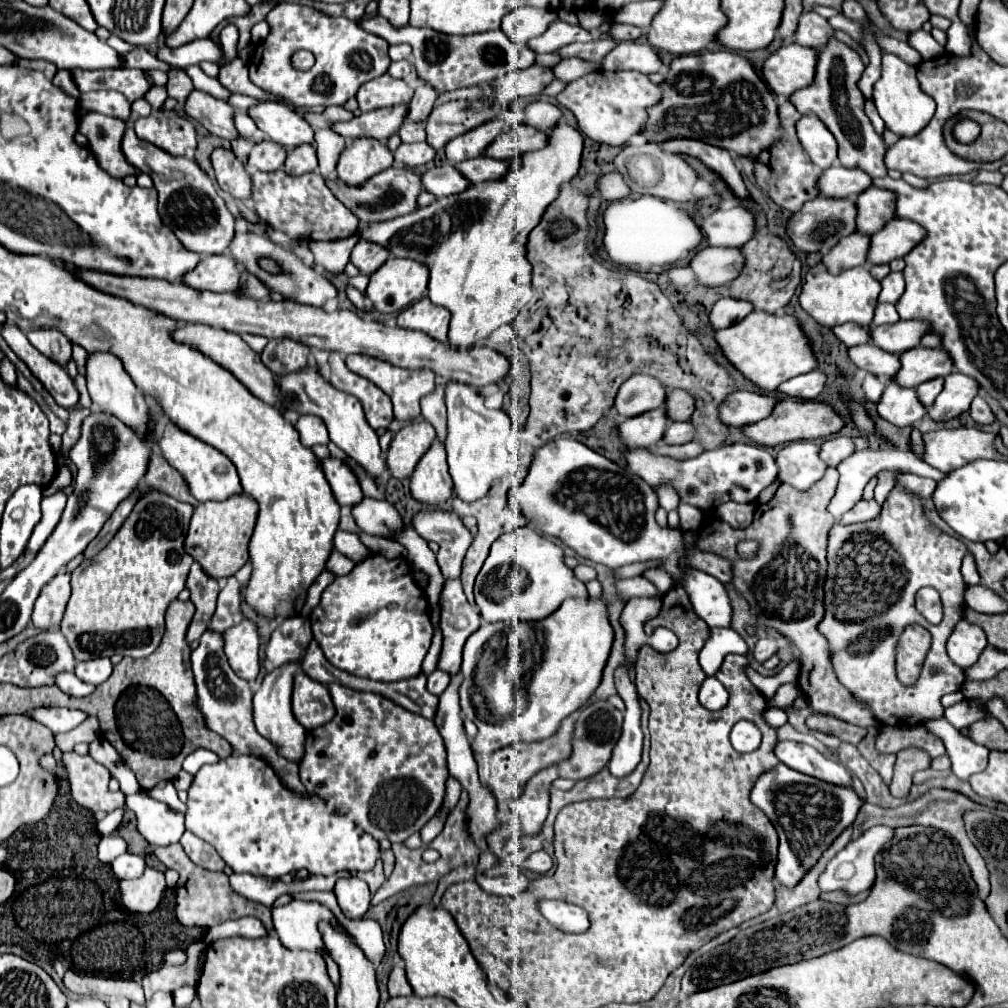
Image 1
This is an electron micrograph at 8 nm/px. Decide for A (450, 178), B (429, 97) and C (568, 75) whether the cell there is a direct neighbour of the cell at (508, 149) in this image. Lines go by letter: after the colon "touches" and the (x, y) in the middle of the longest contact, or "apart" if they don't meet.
A: apart
B: apart
C: apart

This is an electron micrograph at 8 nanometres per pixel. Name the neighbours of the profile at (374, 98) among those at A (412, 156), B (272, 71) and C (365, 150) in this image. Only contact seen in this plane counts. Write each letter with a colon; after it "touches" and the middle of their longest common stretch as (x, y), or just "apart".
A: apart
B: touches (369, 80)
C: apart

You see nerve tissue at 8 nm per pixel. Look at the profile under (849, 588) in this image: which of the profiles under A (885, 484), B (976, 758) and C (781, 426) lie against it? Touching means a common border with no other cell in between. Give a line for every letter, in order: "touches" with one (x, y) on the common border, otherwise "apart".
A: touches (887, 496)
B: touches (931, 718)
C: apart

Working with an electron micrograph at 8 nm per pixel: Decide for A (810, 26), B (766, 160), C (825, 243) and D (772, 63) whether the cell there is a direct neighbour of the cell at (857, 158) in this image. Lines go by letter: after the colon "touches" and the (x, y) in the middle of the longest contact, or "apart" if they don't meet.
A: touches (826, 42)
B: touches (794, 107)
C: apart
D: touches (813, 76)

